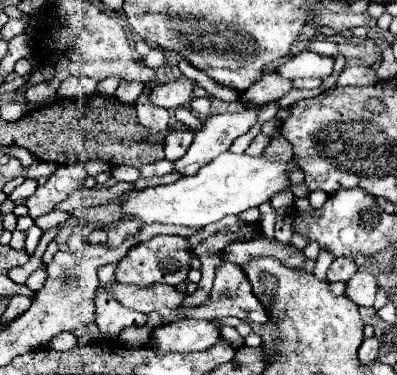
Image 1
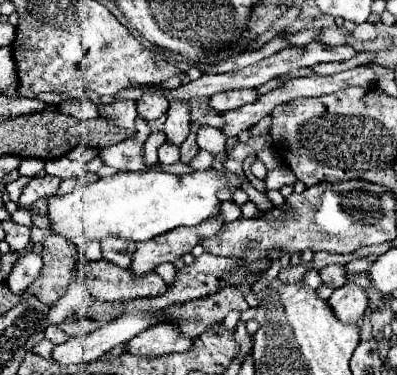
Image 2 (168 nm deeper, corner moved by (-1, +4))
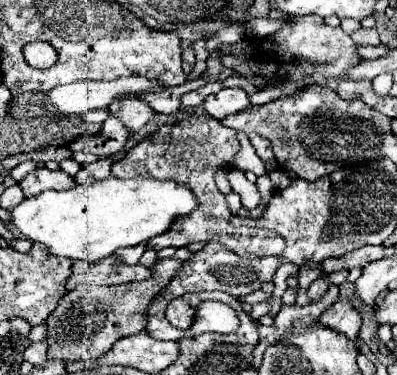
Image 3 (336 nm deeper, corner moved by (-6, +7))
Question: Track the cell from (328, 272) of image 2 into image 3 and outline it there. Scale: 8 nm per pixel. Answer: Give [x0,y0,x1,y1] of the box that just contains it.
[308,279,330,303]

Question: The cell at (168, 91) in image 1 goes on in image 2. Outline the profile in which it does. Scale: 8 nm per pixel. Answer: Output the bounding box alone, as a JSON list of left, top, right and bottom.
[137,92,169,120]

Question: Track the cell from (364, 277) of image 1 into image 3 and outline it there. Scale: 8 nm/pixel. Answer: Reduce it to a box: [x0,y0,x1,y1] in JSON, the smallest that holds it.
[318,299,362,341]

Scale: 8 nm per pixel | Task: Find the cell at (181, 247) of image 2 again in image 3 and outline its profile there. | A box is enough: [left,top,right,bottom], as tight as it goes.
[112,115,284,259]

